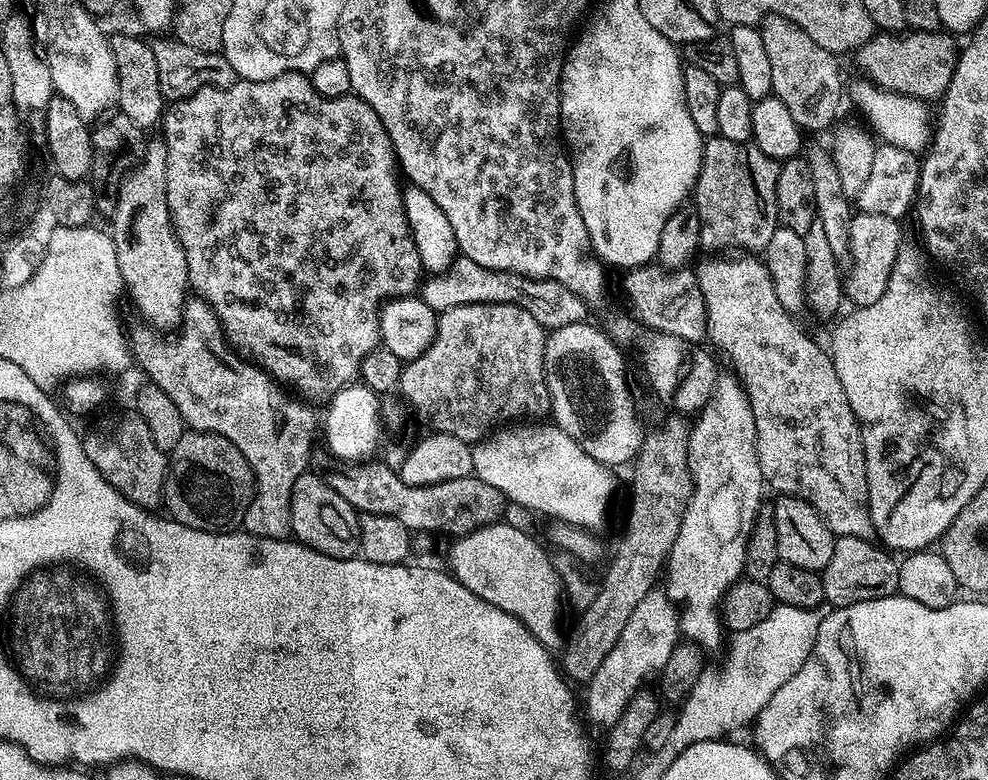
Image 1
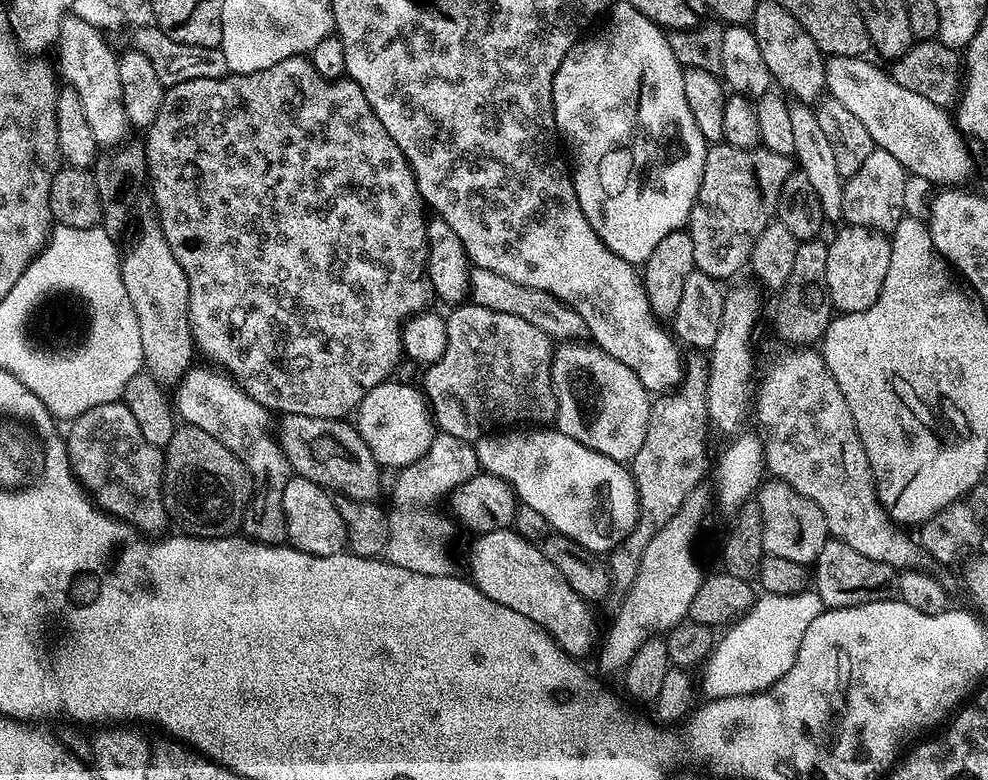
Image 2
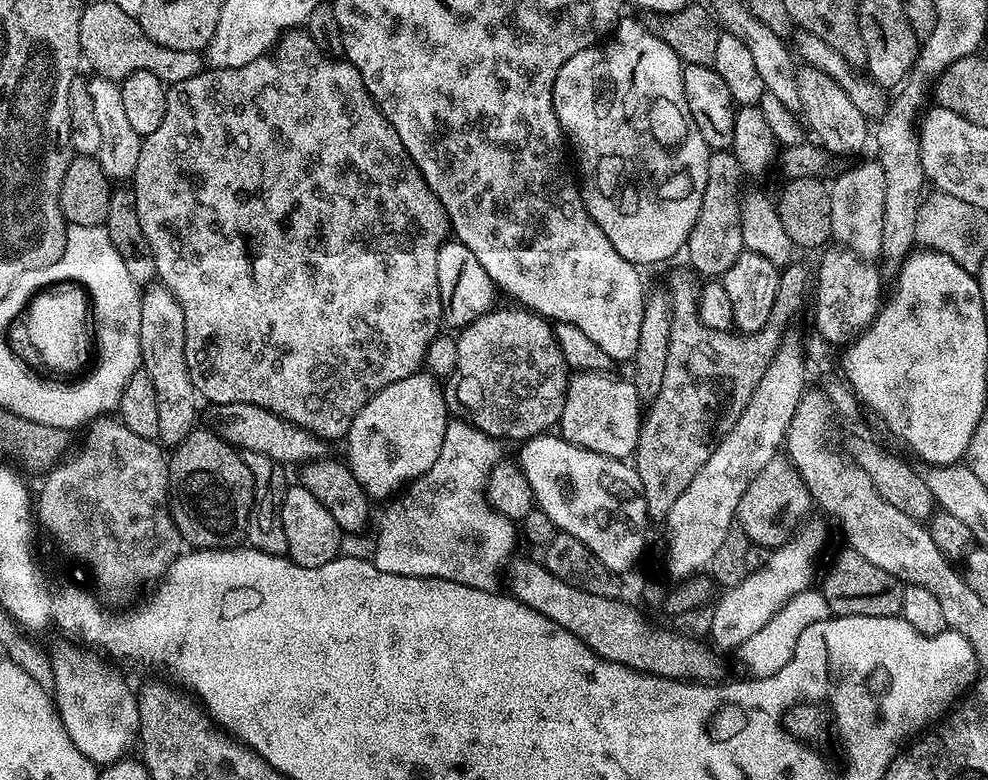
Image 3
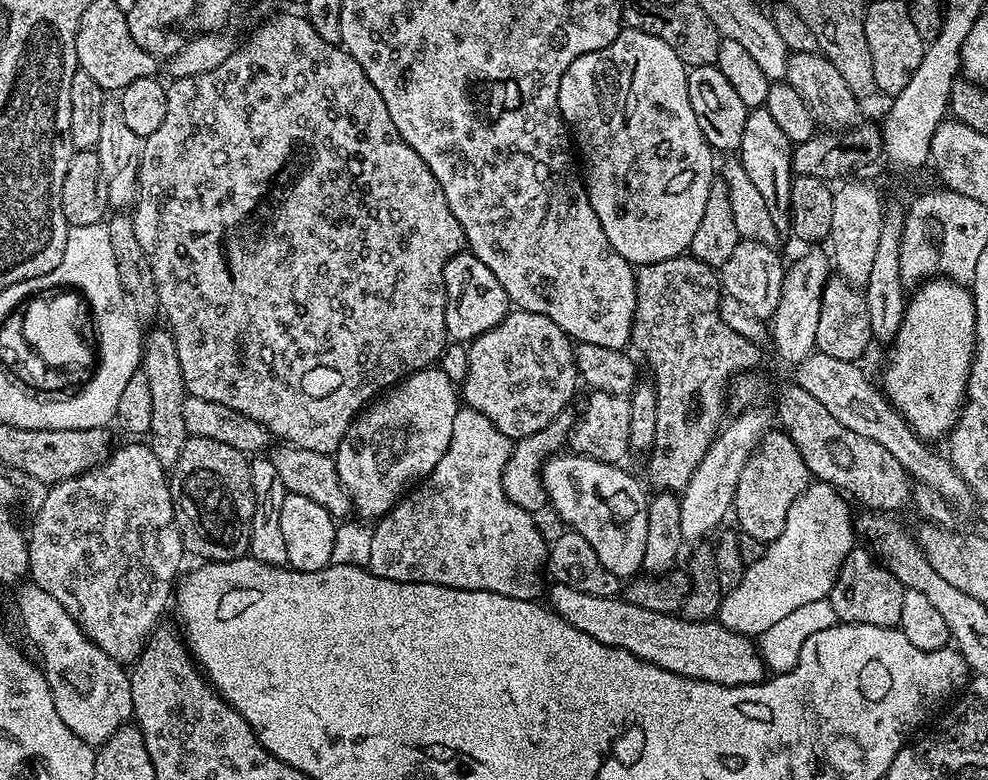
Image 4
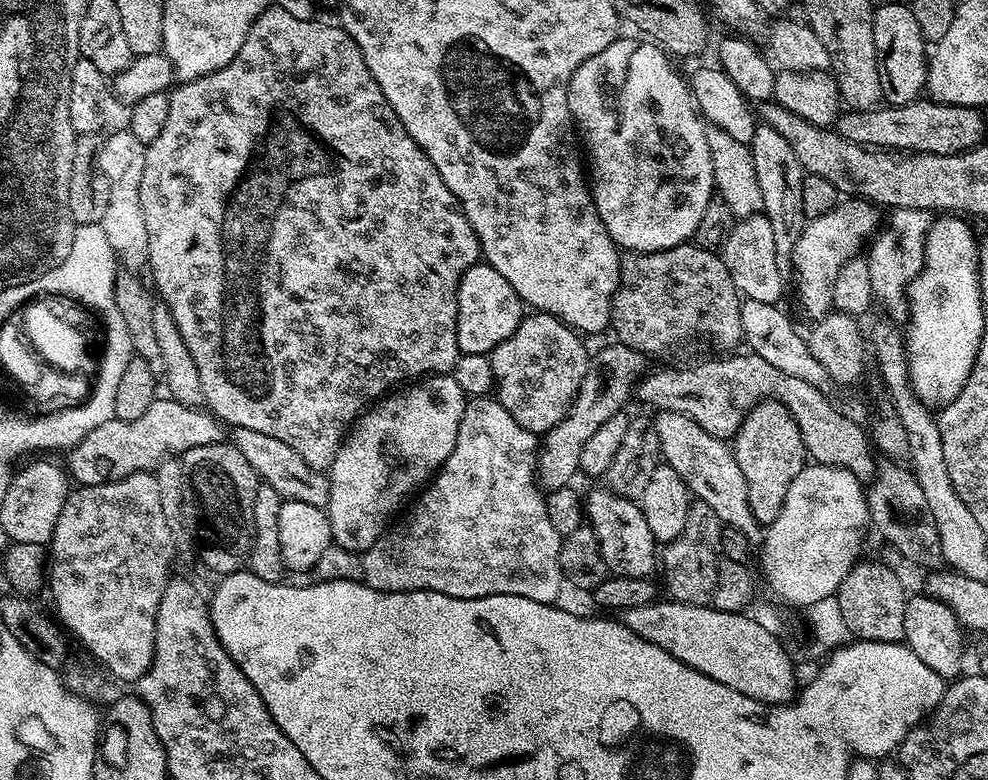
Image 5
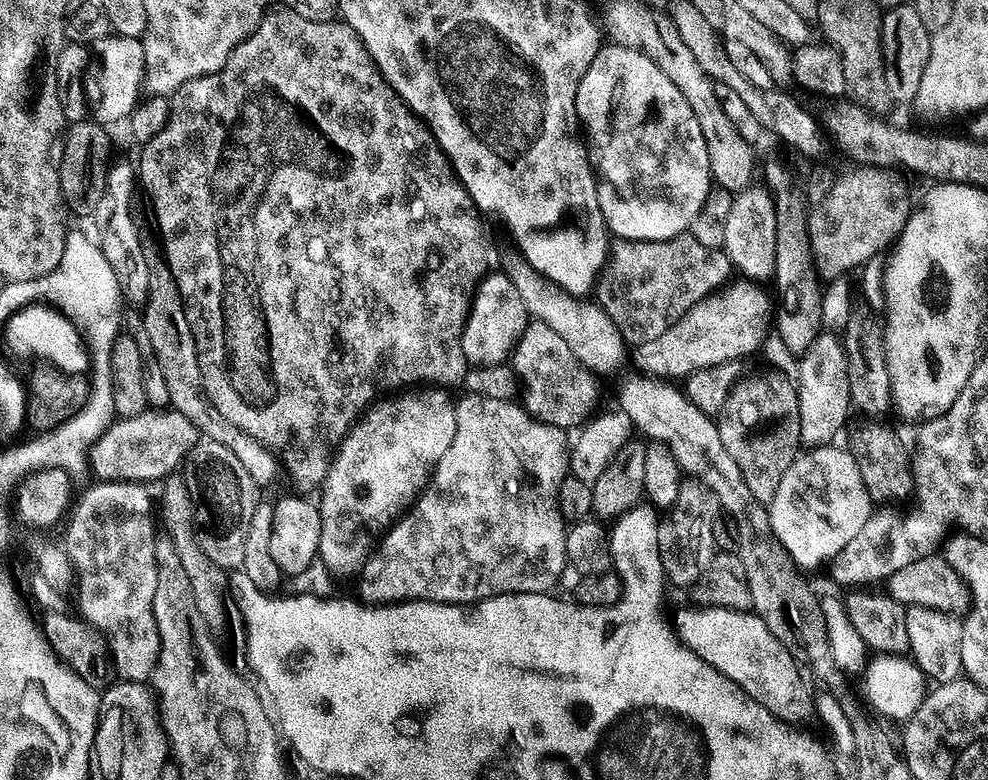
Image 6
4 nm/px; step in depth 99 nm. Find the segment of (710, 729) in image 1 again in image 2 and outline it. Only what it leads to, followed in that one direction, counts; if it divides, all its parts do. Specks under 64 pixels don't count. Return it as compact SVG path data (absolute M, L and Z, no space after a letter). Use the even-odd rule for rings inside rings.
M805 590L796 594L764 594L753 603L752 607L748 609L742 616L739 617L727 629L728 633L724 637L719 637L718 643L713 647L712 655L708 657L706 663L703 665L702 671L704 671L704 690L702 686L702 692L705 697L717 700L718 698L730 698L731 696L749 696L755 692L766 692L771 688L774 682L778 682L786 674L786 670L790 670L790 666L794 666L796 661L796 655L798 654L798 646L802 642L802 634L806 634L806 630L810 630L810 622L814 622L814 618L818 618L818 614L825 611L823 602L820 600L819 594L814 590Z

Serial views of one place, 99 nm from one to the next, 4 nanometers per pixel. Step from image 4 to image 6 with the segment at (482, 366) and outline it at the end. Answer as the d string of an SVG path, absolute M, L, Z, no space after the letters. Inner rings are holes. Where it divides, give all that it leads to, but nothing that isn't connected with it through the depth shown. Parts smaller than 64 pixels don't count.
M529 319L510 363L522 387L522 407L535 420L555 428L576 430L597 411L596 403L600 400L597 377L574 356L565 339L546 326L546 322Z

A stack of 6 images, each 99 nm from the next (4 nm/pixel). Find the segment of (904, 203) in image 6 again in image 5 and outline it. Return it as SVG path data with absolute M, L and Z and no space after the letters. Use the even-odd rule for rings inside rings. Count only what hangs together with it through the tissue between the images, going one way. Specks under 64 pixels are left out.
M848 198L837 203L826 214L805 223L792 262L800 308L809 316L809 321L818 321L833 311L834 278L838 278L838 270L842 270L842 266L846 266L846 262L857 255L881 227L882 216L880 220L876 211L878 208L875 203L861 198Z

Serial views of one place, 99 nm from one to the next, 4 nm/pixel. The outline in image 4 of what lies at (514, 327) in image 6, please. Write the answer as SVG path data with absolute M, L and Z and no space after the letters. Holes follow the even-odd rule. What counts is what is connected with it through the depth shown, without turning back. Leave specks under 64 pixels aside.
M462 250L450 262L446 262L444 267L444 289L446 290L446 330L448 339L452 342L471 342L486 334L486 330L494 330L498 322L502 322L508 317L510 311L510 301L506 290L502 290L502 282L490 274L490 266L482 262L470 250Z

